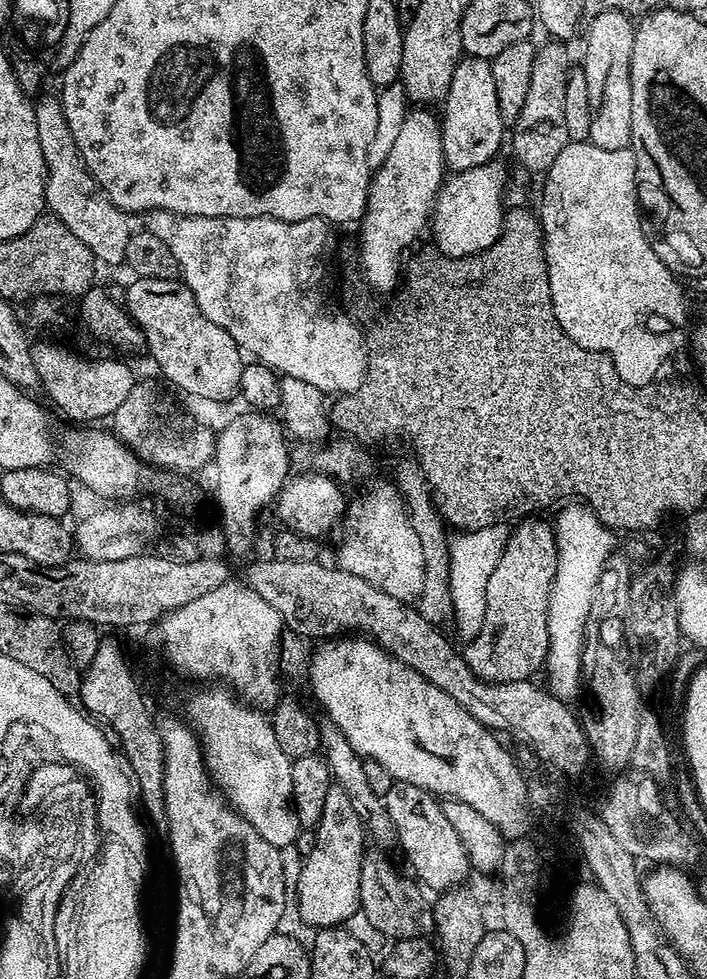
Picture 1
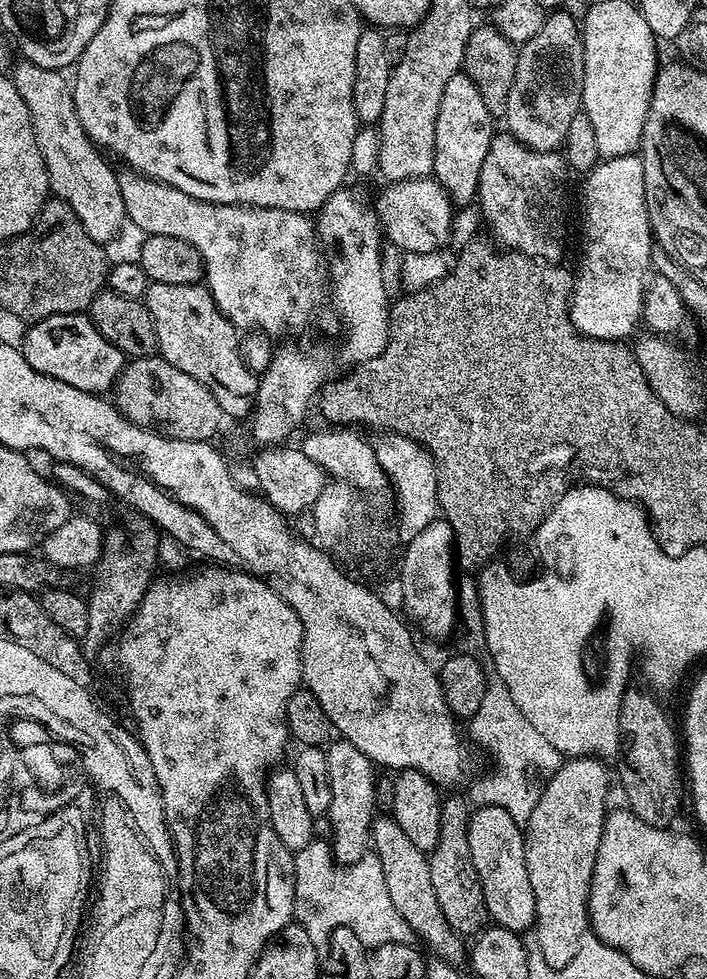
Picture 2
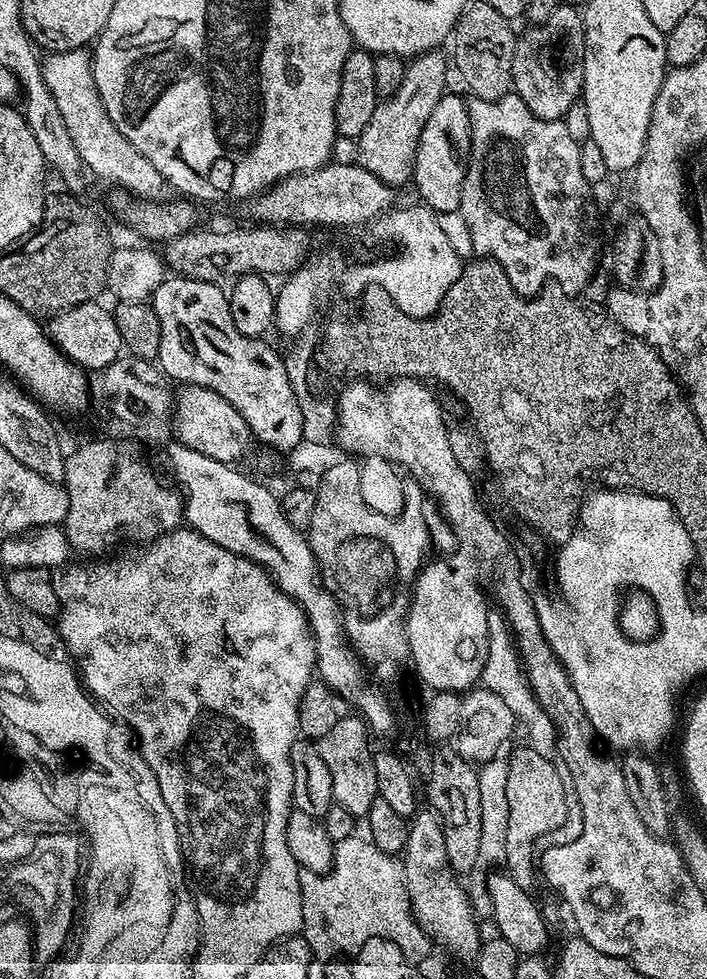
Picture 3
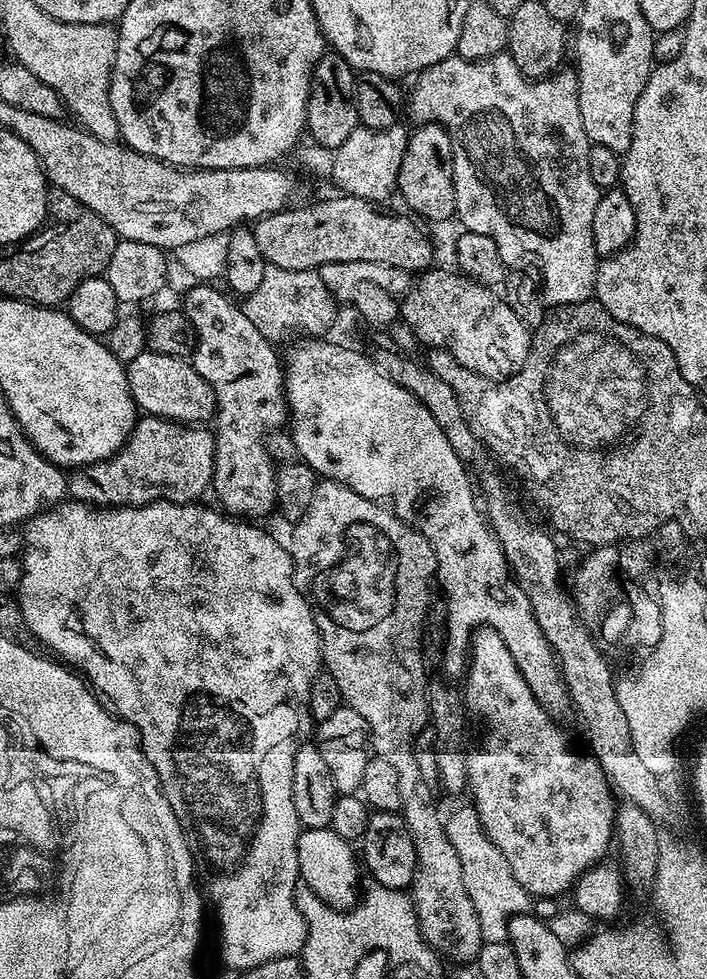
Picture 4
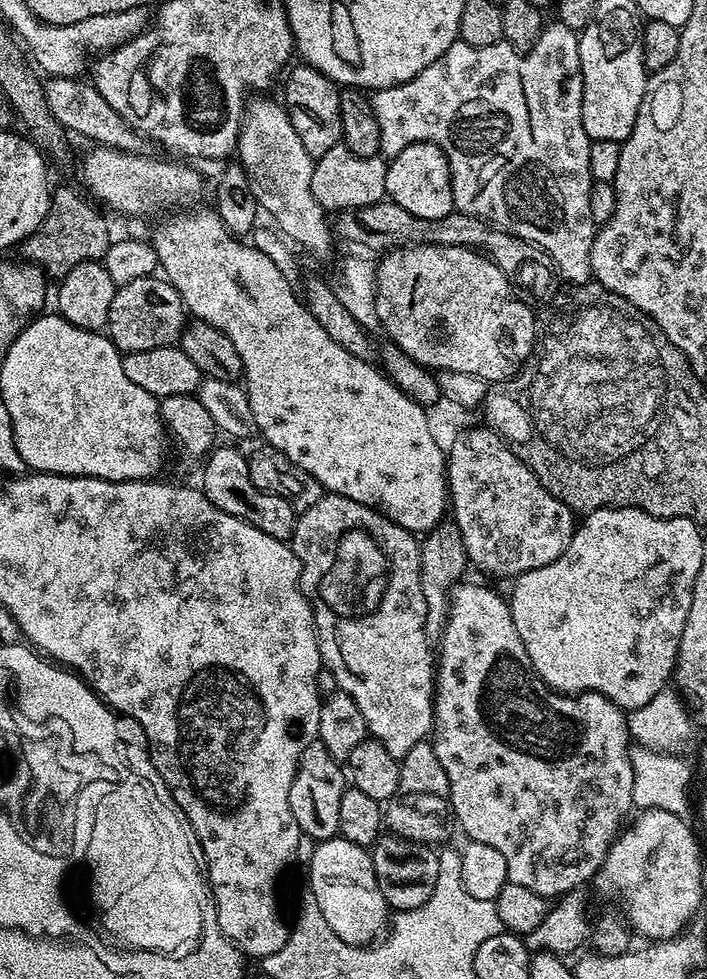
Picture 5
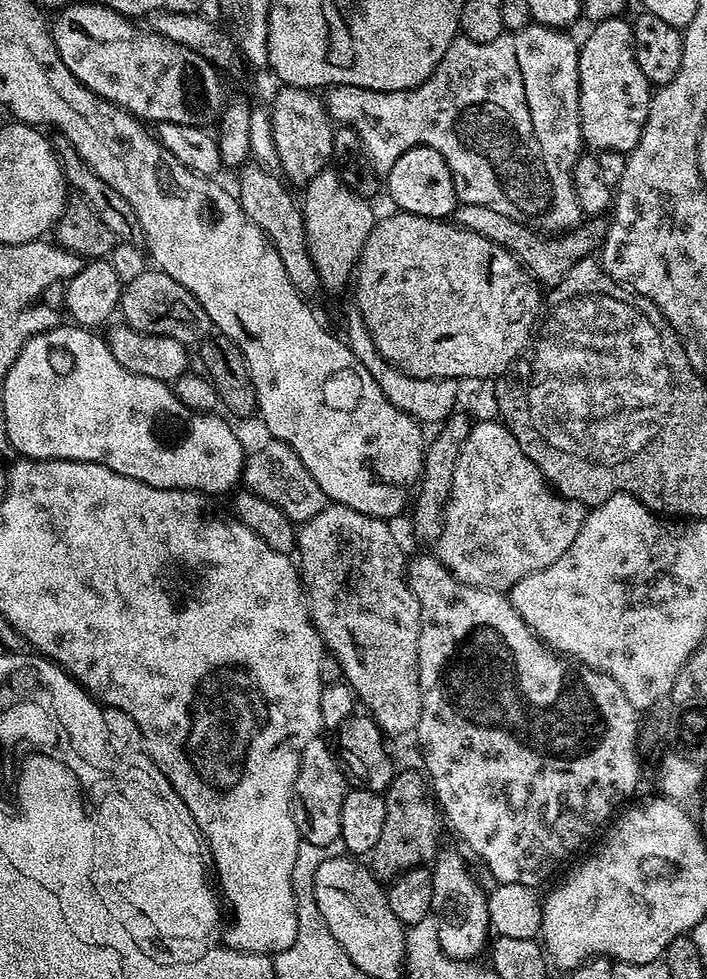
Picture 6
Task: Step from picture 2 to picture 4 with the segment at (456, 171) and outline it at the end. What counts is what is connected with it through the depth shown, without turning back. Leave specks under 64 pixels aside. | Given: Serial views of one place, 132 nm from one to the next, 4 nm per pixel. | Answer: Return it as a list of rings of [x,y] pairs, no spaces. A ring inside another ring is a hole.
[[[433,123],[419,125],[415,131],[409,135],[406,154],[402,158],[402,170],[398,170],[398,196],[404,199],[405,206],[409,208],[405,209],[421,221],[451,221],[456,214],[456,195],[452,177],[450,134],[447,128]]]

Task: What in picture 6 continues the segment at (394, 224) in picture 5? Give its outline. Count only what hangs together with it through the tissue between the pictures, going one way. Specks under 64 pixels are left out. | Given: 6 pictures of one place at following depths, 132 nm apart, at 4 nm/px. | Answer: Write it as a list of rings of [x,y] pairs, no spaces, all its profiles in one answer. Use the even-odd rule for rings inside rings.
[[[457,203],[454,220],[461,228],[482,234],[492,242],[498,242],[498,246],[516,257],[524,265],[528,275],[545,289],[552,288],[555,284],[557,287],[558,282],[568,275],[570,266],[580,260],[589,259],[603,244],[604,235],[608,233],[607,219],[588,218],[566,232],[543,236],[542,233],[535,232],[532,224],[520,224],[514,218],[506,218],[506,214],[498,214],[498,210],[490,210],[490,206],[477,204]]]

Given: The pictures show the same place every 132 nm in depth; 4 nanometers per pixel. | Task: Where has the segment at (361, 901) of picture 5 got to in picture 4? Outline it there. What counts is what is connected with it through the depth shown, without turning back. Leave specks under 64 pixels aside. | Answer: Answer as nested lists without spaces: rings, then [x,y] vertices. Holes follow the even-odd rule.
[[[329,826],[326,828],[304,828],[298,838],[298,866],[300,867],[300,880],[306,886],[310,886],[310,890],[318,898],[322,898],[322,902],[326,902],[331,908],[347,910],[357,903],[358,893],[361,891],[360,872],[362,876],[362,864],[358,859],[356,852],[351,843],[342,838],[338,838],[338,834],[334,834],[334,830]]]

